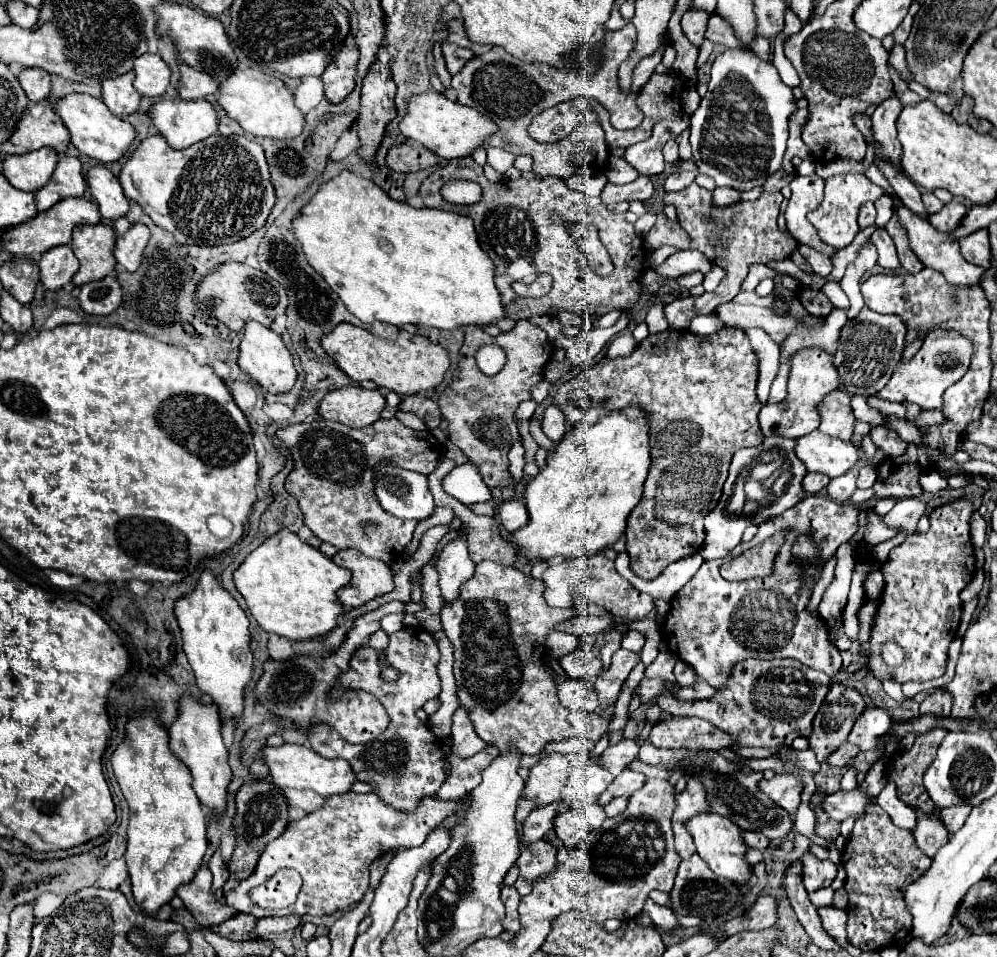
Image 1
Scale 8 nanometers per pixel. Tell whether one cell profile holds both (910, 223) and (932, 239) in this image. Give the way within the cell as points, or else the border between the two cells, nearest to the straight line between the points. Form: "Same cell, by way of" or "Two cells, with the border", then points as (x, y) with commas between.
Same cell, by way of (920, 231)

